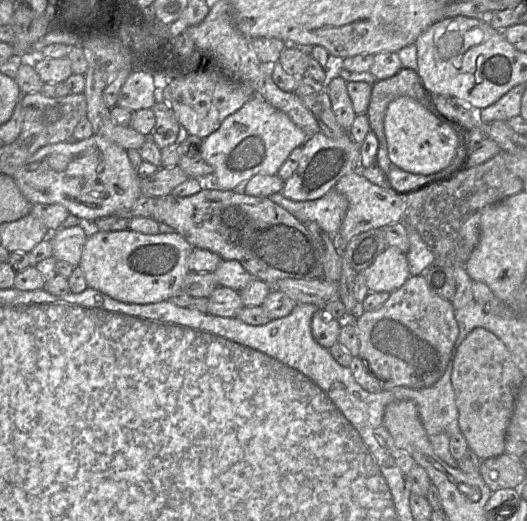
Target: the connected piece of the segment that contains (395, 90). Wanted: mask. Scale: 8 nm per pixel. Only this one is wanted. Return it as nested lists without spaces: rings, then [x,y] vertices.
[[[402,67],[394,76],[384,80],[377,80],[372,85],[371,98],[366,115],[370,130],[375,133],[379,142],[376,157],[380,169],[385,175],[389,174],[392,164],[389,159],[384,133],[385,112],[389,103],[401,96],[407,96],[416,100],[444,122],[442,119],[444,116],[435,108],[431,95],[424,88],[415,70]]]

